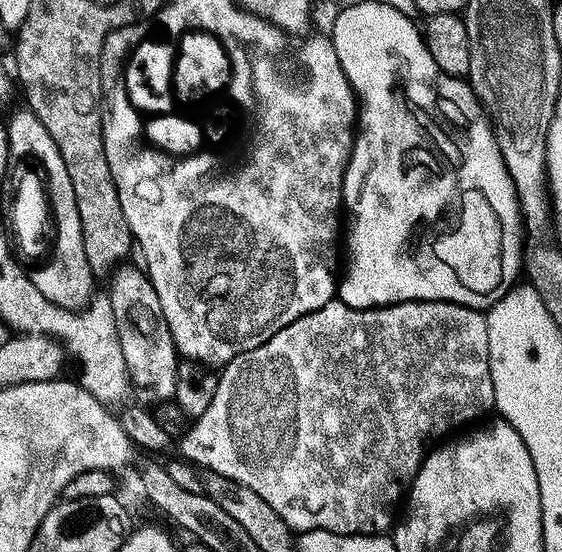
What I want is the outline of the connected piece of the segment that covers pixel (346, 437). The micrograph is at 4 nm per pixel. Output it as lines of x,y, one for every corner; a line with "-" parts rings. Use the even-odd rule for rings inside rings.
333,299
318,311
308,313
294,323
282,327
277,333
270,335
266,343
238,355
219,370
214,399
210,399
210,407
206,407
206,411
202,411
202,415
195,418
187,432
179,438
180,453
188,461
197,461
202,470
244,484
260,495
293,531
312,533
321,529
331,533
387,534
394,525
392,508
399,497
401,500
405,496
433,442
447,438
451,434
448,432
459,425
471,426
479,422
483,413
491,414
495,410
487,326
487,316
481,310
455,305
449,301
400,301
396,305
381,305
374,309
355,309
342,304
339,299

